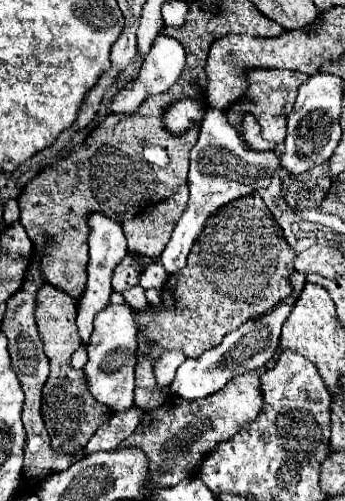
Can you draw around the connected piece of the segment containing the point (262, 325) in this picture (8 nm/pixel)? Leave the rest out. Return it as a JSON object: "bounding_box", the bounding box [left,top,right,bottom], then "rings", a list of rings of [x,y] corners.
{"bounding_box":[170,272,304,398],"rings":[[[296,272],[294,278],[290,278],[292,286],[294,286],[294,294],[290,296],[290,302],[284,302],[282,306],[276,306],[270,314],[264,314],[262,318],[254,318],[246,324],[242,324],[238,330],[226,334],[226,338],[216,346],[216,348],[210,348],[206,350],[202,356],[198,358],[186,358],[186,362],[178,368],[176,372],[176,378],[170,386],[170,392],[172,394],[178,394],[182,398],[206,398],[214,392],[218,392],[220,388],[224,388],[232,378],[244,374],[244,372],[250,372],[250,370],[256,370],[256,368],[262,368],[270,358],[272,354],[276,352],[278,348],[278,338],[280,338],[280,328],[284,324],[284,320],[288,318],[302,286],[304,286],[304,274],[302,272]]]}

